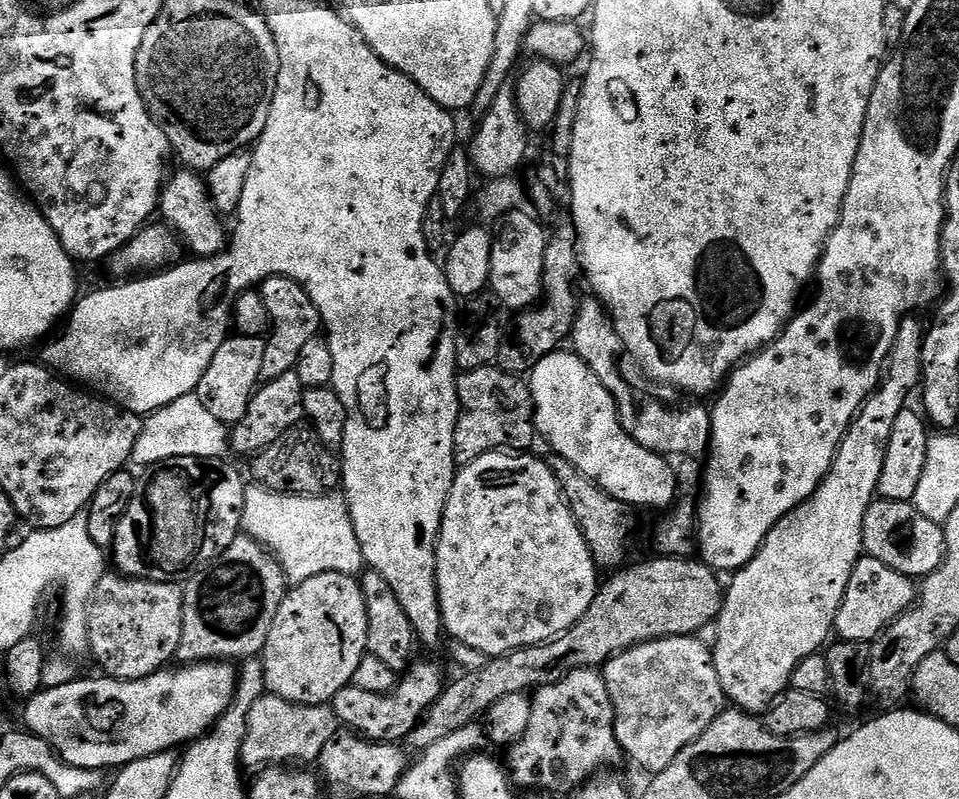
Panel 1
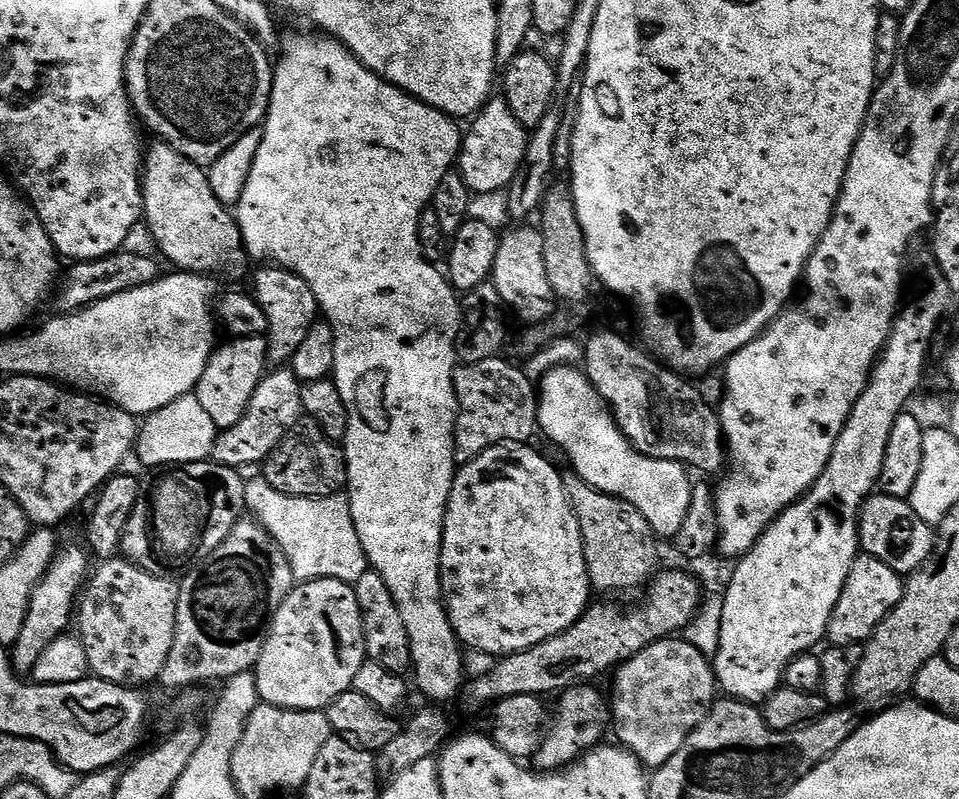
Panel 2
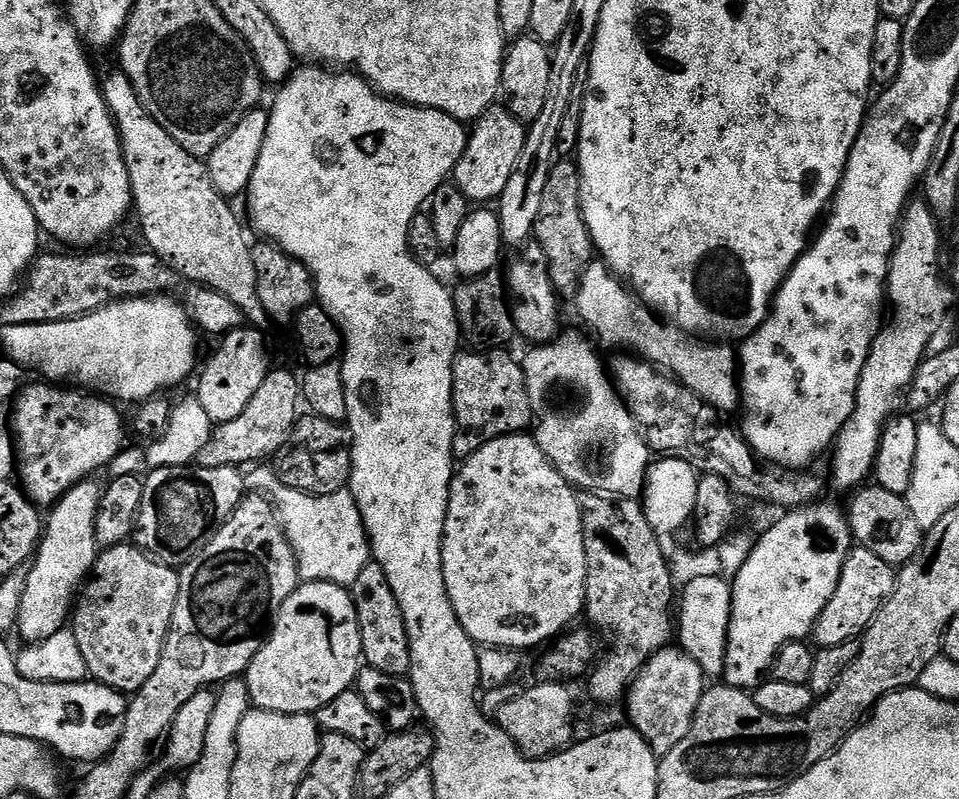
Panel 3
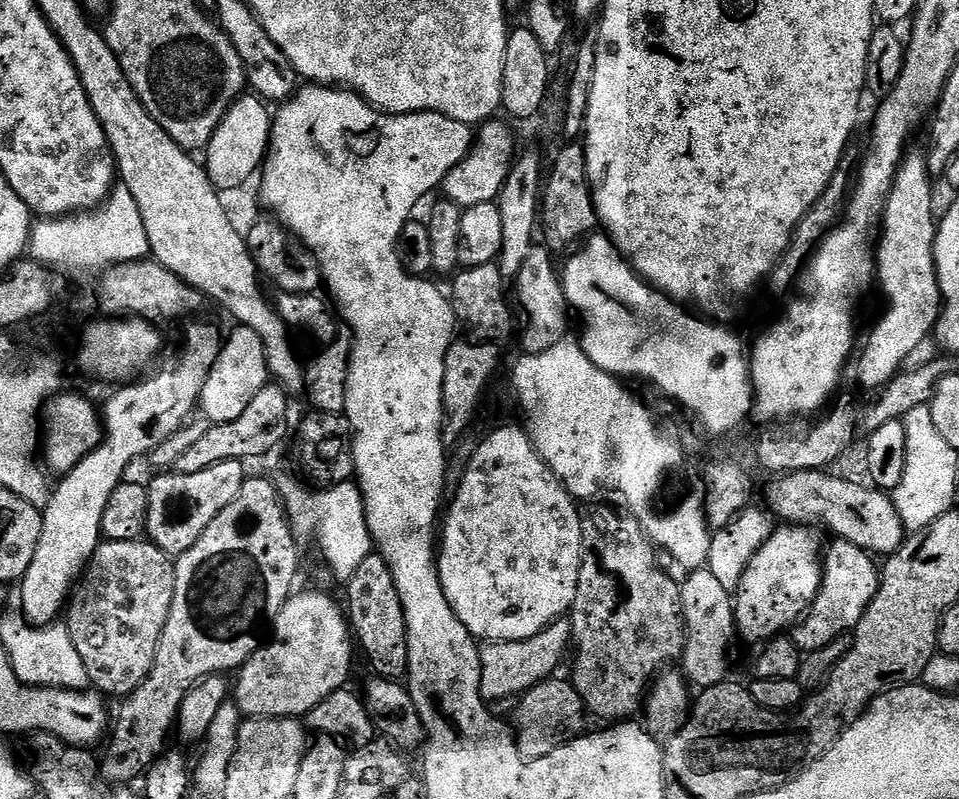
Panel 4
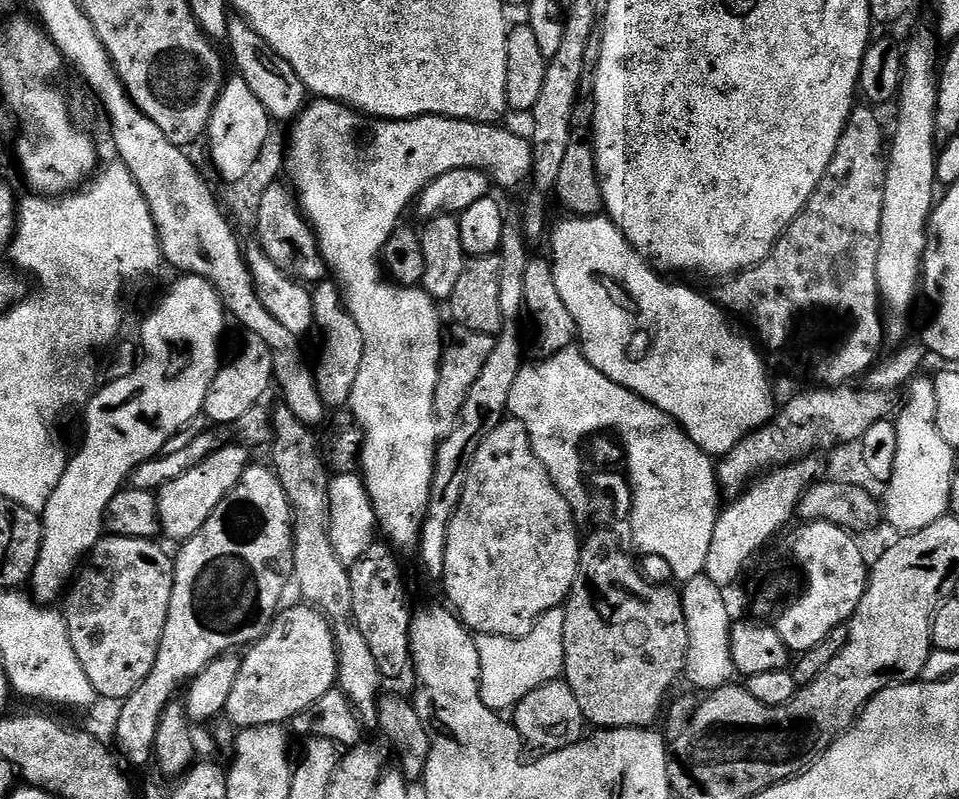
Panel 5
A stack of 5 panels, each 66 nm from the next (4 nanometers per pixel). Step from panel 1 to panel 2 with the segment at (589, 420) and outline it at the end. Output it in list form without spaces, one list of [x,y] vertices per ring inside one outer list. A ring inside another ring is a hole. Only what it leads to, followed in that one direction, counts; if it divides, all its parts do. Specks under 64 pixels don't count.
[[[560,365],[552,368],[541,377],[538,384],[537,404],[539,406],[539,422],[537,427],[543,434],[558,447],[570,460],[569,467],[590,487],[600,493],[622,497],[630,502],[647,520],[657,539],[675,539],[681,524],[689,512],[692,501],[694,482],[690,480],[689,469],[680,463],[670,462],[666,459],[654,459],[642,455],[622,434],[611,411],[604,399],[598,394],[596,387],[588,380],[581,369],[571,365]]]

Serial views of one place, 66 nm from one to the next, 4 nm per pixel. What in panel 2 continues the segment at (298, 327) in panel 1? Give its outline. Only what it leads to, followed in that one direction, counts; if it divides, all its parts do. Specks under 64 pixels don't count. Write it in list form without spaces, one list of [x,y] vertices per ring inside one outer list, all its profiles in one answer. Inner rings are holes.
[[[269,263],[260,266],[256,272],[256,289],[254,295],[258,306],[266,314],[268,330],[268,363],[272,366],[284,366],[292,361],[298,346],[306,342],[306,334],[317,324],[321,315],[320,304],[314,298],[314,290],[306,283],[306,278],[294,274],[288,268],[281,268],[279,264]]]

